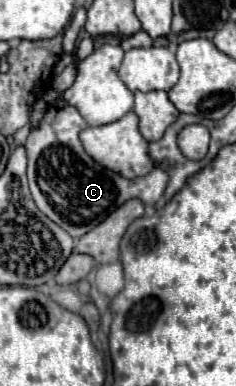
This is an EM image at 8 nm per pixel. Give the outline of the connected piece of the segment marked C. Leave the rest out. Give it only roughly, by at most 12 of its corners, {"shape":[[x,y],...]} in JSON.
{"shape":[[63,100],[29,132],[37,208],[73,240],[131,198],[155,204],[167,172],[127,180],[85,152]]}

